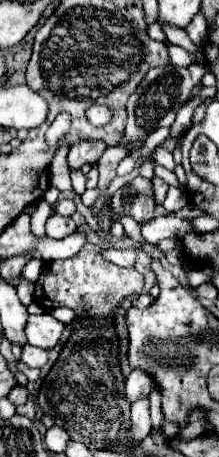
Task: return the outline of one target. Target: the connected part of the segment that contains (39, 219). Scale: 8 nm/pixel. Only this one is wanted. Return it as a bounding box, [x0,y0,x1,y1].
[32,200,52,238]

